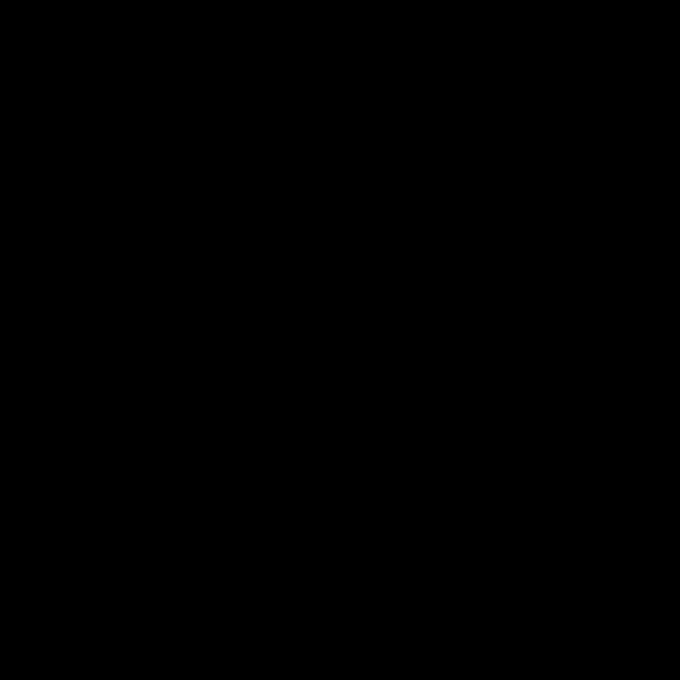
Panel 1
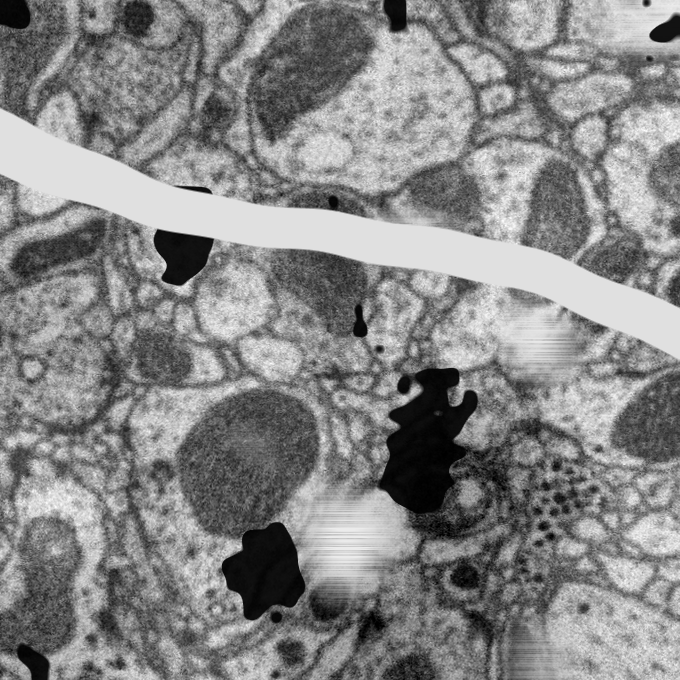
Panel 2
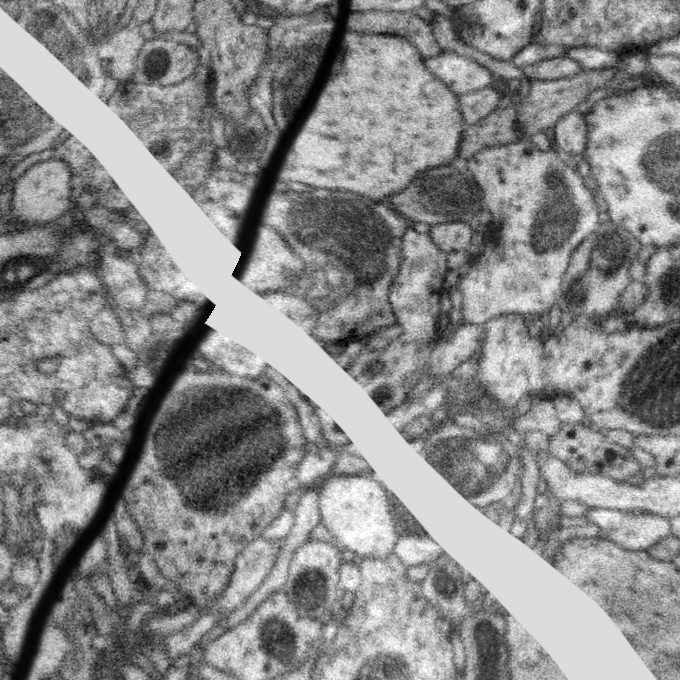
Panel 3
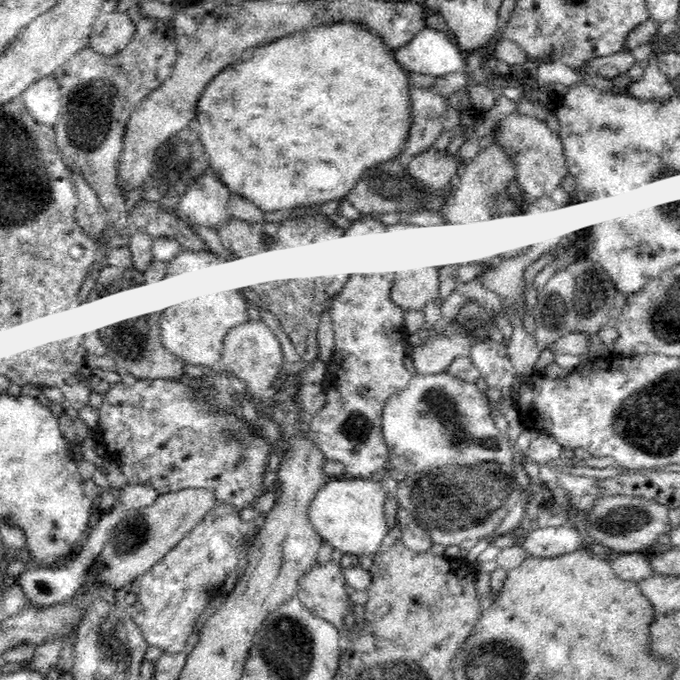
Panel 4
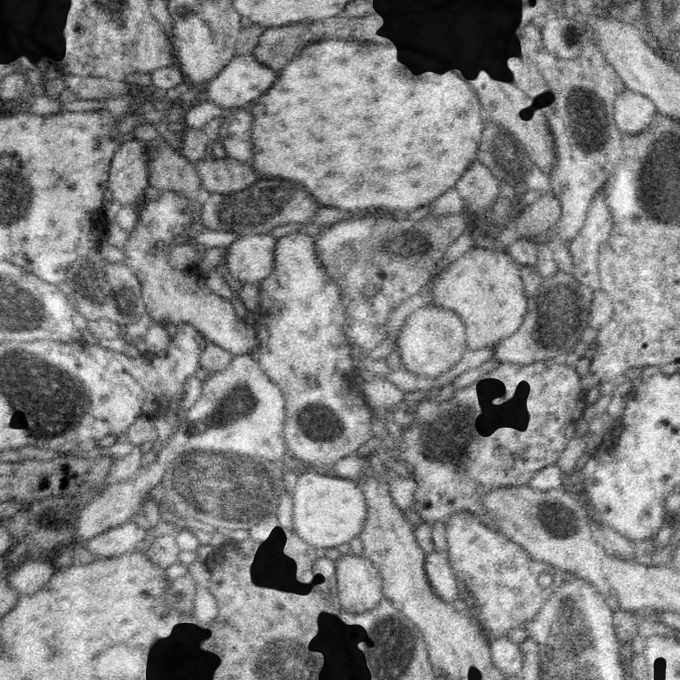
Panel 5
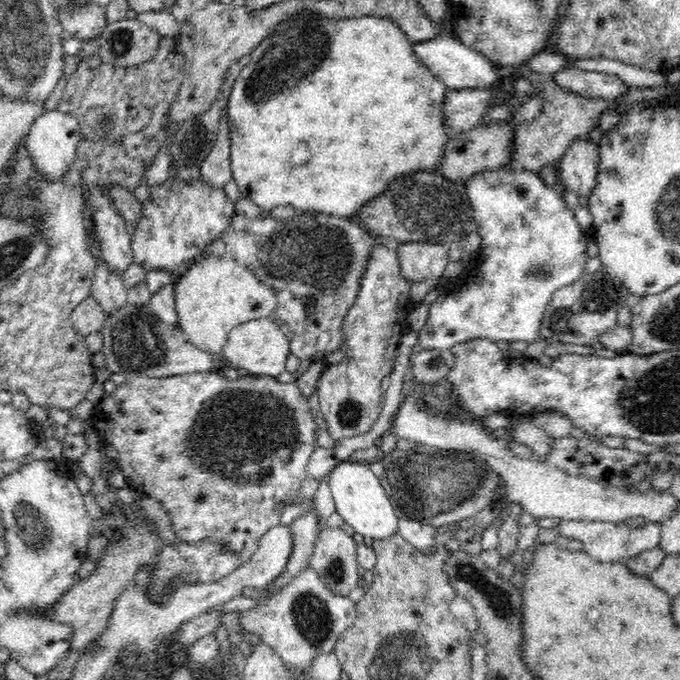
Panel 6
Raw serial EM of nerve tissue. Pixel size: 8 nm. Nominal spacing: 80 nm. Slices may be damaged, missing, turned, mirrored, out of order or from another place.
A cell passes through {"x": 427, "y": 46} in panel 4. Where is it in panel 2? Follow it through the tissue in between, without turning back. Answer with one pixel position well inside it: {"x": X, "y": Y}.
{"x": 484, "y": 68}

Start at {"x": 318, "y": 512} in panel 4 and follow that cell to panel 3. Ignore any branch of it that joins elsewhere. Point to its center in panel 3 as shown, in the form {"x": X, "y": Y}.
{"x": 356, "y": 509}

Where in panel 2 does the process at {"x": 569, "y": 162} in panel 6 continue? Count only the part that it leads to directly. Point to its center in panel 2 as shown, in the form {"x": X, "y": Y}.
{"x": 589, "y": 138}

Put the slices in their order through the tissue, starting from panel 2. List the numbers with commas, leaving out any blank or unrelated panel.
2, 3, 6, 5, 4

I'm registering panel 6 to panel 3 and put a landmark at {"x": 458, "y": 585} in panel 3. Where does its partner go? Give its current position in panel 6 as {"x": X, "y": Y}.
{"x": 474, "y": 565}

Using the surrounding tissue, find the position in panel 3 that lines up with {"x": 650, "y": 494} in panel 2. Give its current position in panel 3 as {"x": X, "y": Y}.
{"x": 658, "y": 458}

